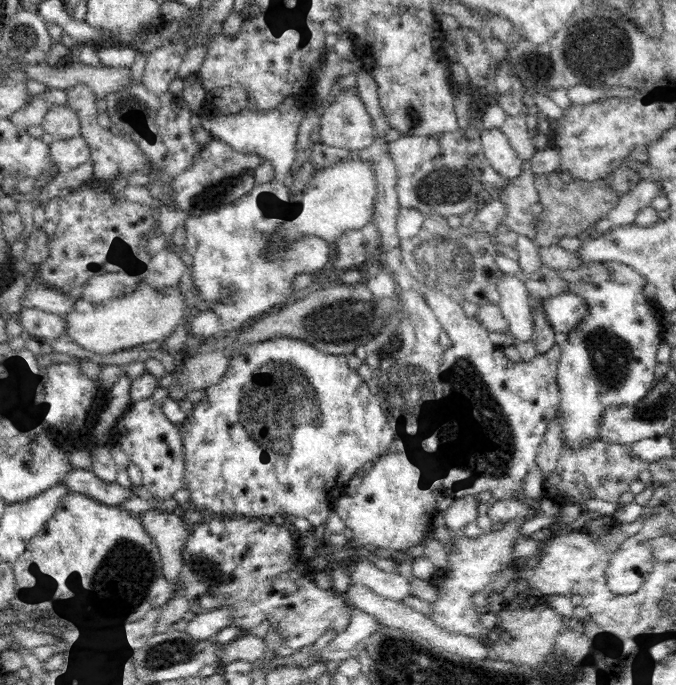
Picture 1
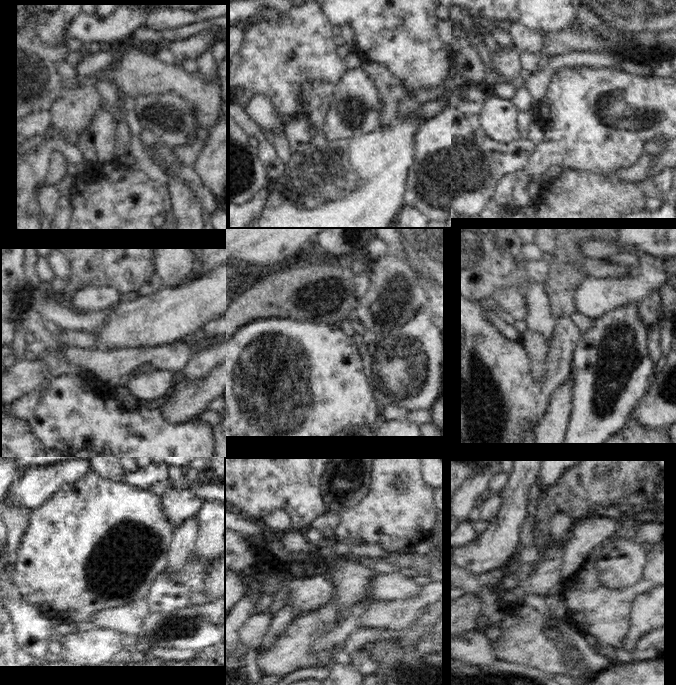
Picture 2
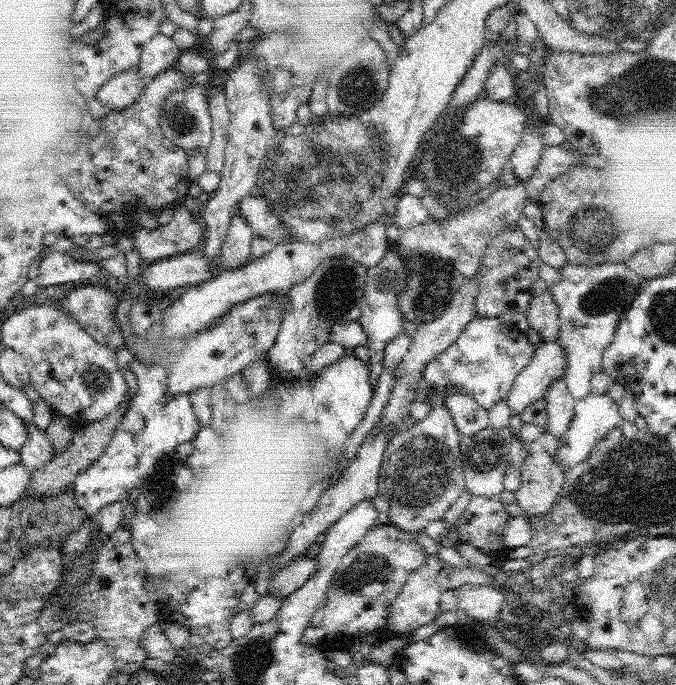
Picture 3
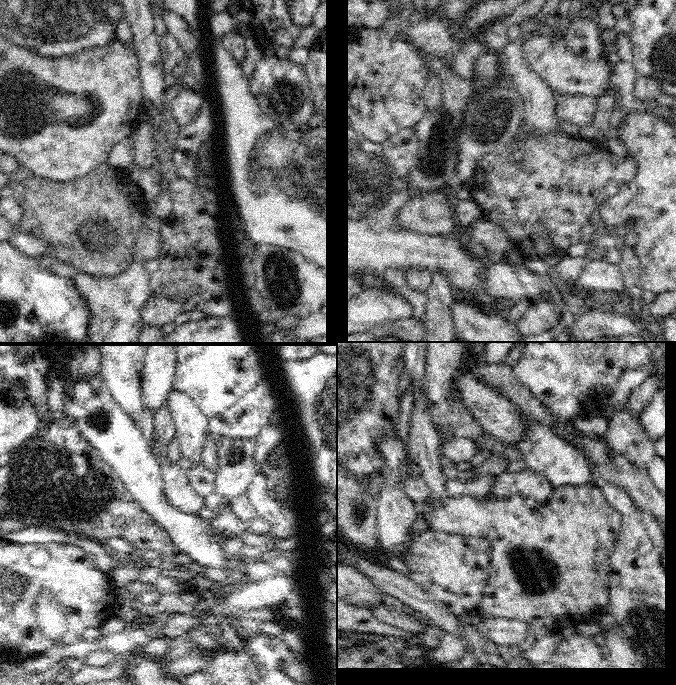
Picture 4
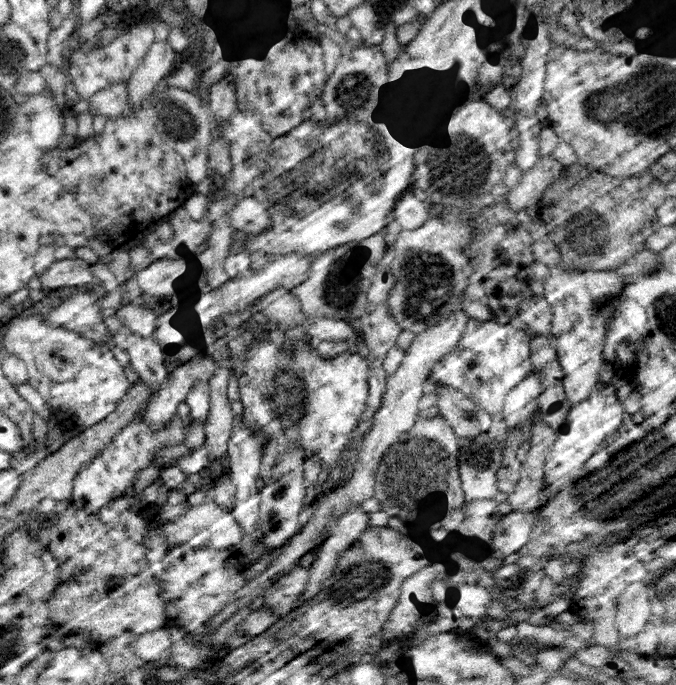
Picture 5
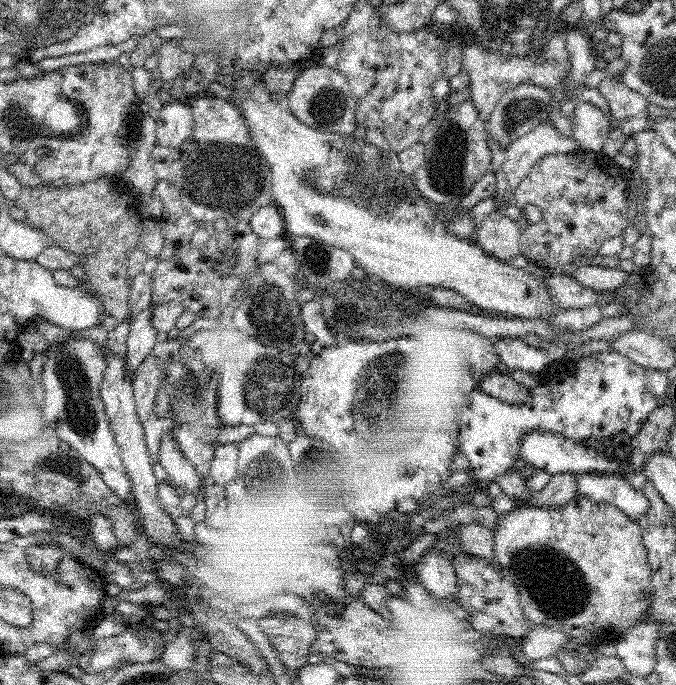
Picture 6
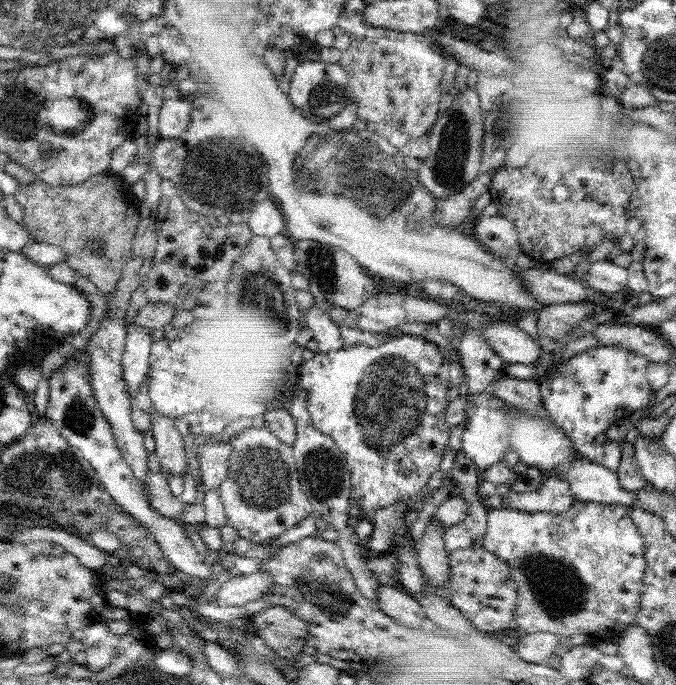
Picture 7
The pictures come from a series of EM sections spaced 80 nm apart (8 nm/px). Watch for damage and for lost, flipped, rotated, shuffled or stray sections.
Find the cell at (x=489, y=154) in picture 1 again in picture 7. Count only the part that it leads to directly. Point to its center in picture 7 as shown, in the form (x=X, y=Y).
(x=175, y=114)

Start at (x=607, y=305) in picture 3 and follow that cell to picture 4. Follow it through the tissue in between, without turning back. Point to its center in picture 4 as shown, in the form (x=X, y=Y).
(x=113, y=302)

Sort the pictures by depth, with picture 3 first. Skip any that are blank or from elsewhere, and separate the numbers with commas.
3, 5, 4, 7, 6, 2, 1

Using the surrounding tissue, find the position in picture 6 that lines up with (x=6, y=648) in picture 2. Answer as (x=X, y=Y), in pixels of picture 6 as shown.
(x=667, y=667)

